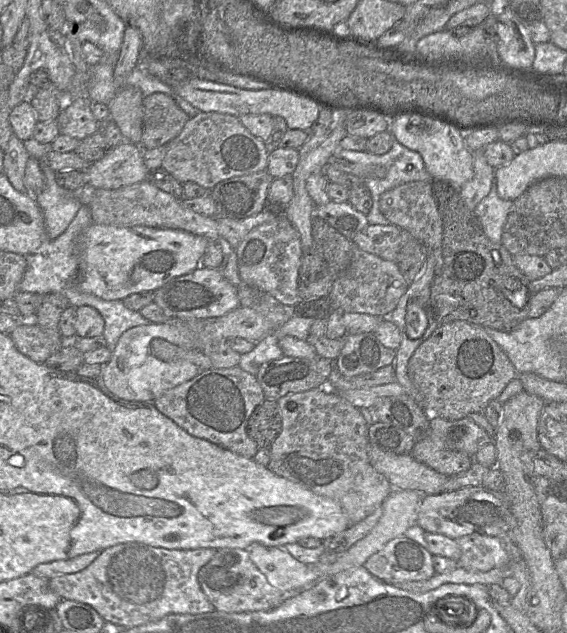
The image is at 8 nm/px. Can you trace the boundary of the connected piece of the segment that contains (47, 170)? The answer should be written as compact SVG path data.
M46 156L39 159L39 162L45 175L45 186L35 196L35 200L44 217L48 240L53 240L66 231L82 203L73 190L58 185L55 179L56 172L47 165Z

